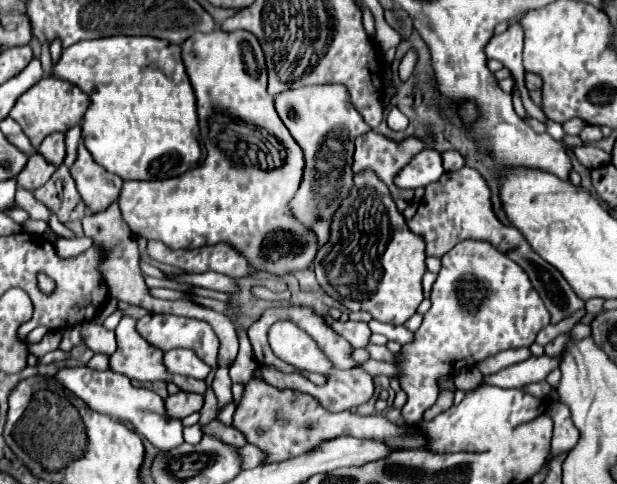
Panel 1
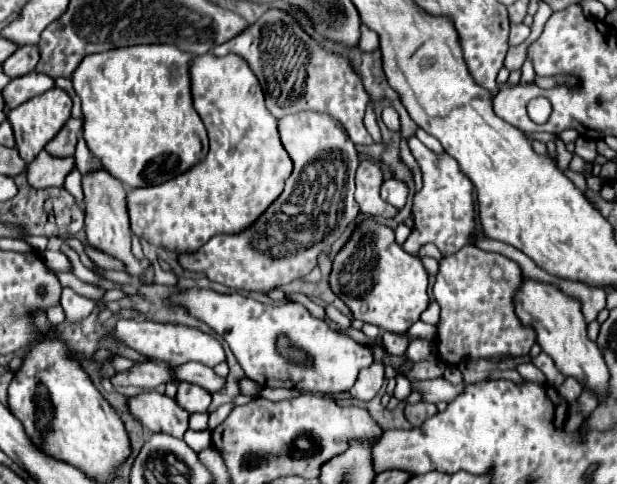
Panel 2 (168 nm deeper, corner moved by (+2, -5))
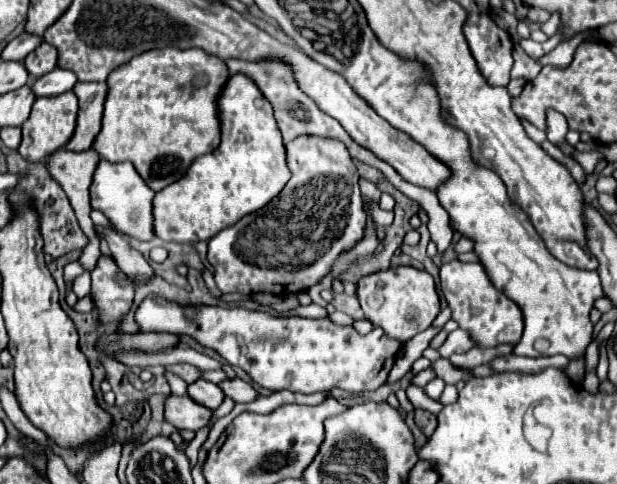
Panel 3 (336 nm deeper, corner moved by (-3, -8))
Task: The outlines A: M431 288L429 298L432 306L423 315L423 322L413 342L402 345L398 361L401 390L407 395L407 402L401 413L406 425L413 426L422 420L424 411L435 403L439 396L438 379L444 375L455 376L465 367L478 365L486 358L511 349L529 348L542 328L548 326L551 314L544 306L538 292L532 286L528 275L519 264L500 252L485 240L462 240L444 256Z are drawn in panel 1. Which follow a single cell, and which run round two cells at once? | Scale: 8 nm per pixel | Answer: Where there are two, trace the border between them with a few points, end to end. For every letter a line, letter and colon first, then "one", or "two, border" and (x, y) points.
A: one

